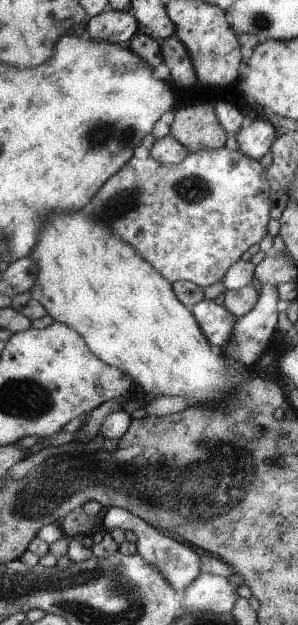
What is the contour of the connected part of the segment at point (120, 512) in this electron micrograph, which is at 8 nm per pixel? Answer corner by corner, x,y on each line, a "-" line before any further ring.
108,508
104,519
101,519
101,529
103,531
112,531
113,529
122,529
122,531
132,531
137,539
137,554
144,557
148,563
153,564
154,568
158,568
161,574
176,589
186,589
199,575
199,555
190,547
180,544
165,536
159,529
148,525
146,520
140,519
133,513
122,508

